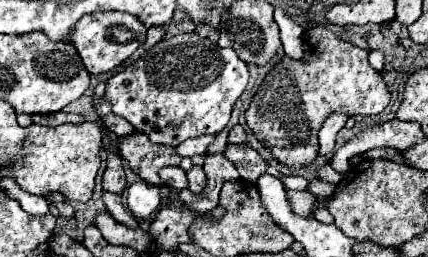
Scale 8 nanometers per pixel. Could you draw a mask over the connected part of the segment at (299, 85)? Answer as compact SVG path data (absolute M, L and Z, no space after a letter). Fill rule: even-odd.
M324 26L308 28L302 38L304 64L284 56L268 72L246 110L246 124L254 130L258 140L272 150L276 160L292 168L300 168L316 158L318 130L330 114L372 116L380 114L390 102L382 74L368 64L368 50L338 38ZM362 58L366 58L366 62ZM300 120L304 124L300 124Z

